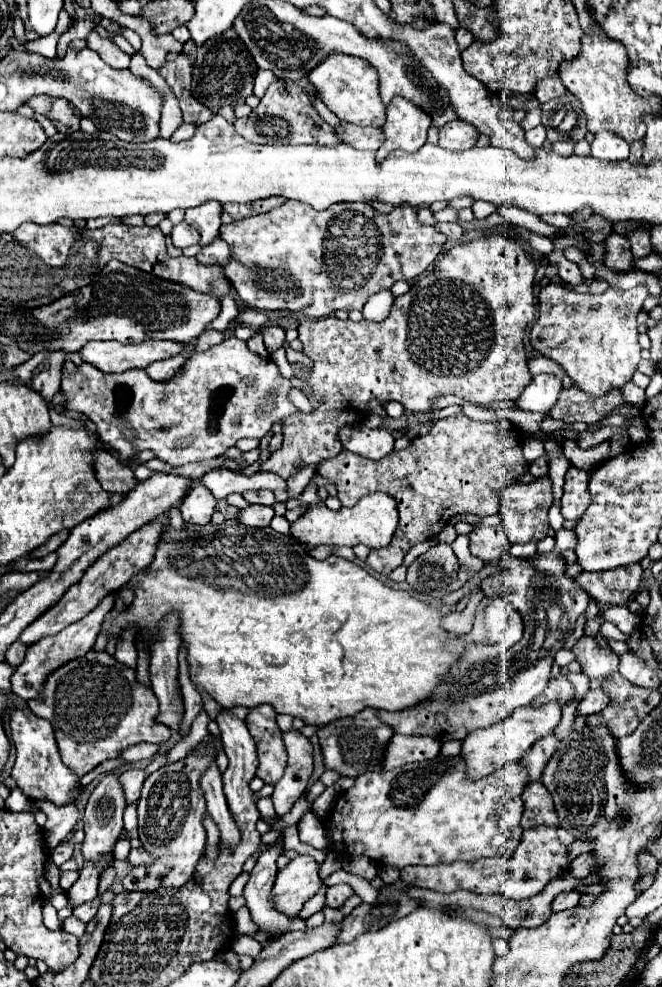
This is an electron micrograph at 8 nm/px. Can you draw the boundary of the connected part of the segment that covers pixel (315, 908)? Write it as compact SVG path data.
M322 885L322 889L318 891L318 895L314 895L310 901L306 901L306 905L304 905L302 911L298 913L298 917L306 921L306 919L312 917L314 913L322 911L322 907L324 907L324 893L326 893L326 885Z

